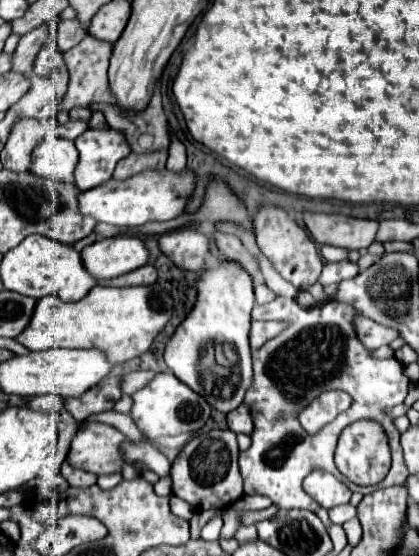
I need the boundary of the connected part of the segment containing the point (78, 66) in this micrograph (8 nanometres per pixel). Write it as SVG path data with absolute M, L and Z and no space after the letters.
M91 35L85 37L79 45L75 45L71 51L67 51L67 69L69 69L69 89L67 95L61 103L61 109L71 111L77 105L89 105L93 101L99 103L116 104L116 98L111 95L107 67L109 67L109 57L113 51L113 43L103 43L99 39L93 39Z

